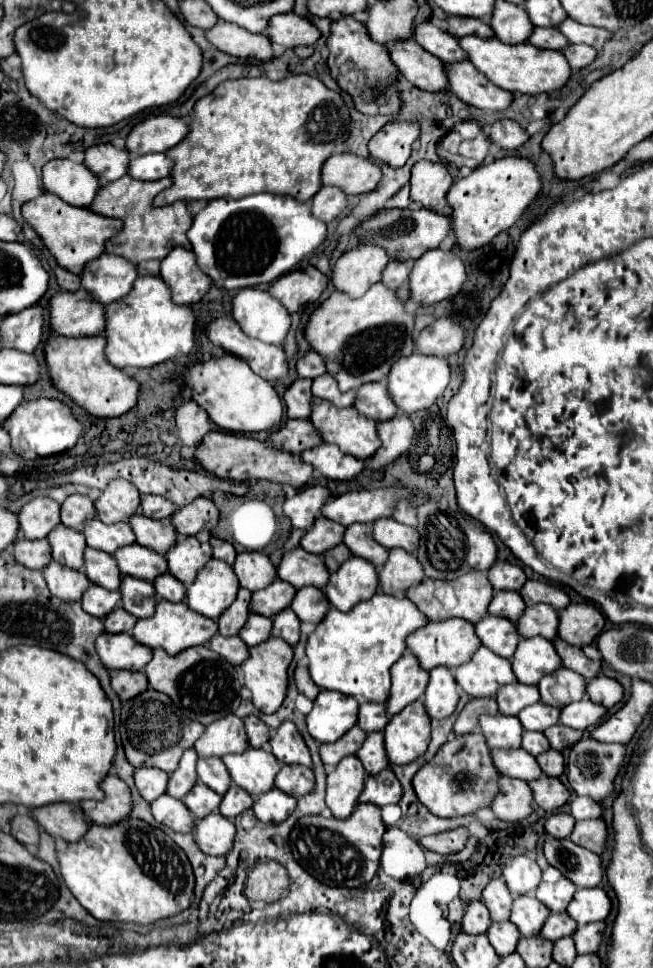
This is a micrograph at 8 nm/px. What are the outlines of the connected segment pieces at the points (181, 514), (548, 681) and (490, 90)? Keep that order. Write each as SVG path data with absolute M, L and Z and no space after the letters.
M197 498L171 516L173 526L183 536L195 536L201 530L211 530L219 522L217 506L207 498Z
M559 668L557 672L543 676L539 682L541 702L557 708L581 700L585 696L585 688L587 688L585 678L567 668Z
M455 62L447 64L445 68L449 74L449 90L457 94L465 104L479 110L501 112L507 110L513 102L511 92L491 84L491 80L487 80L487 76L475 70L471 62Z

